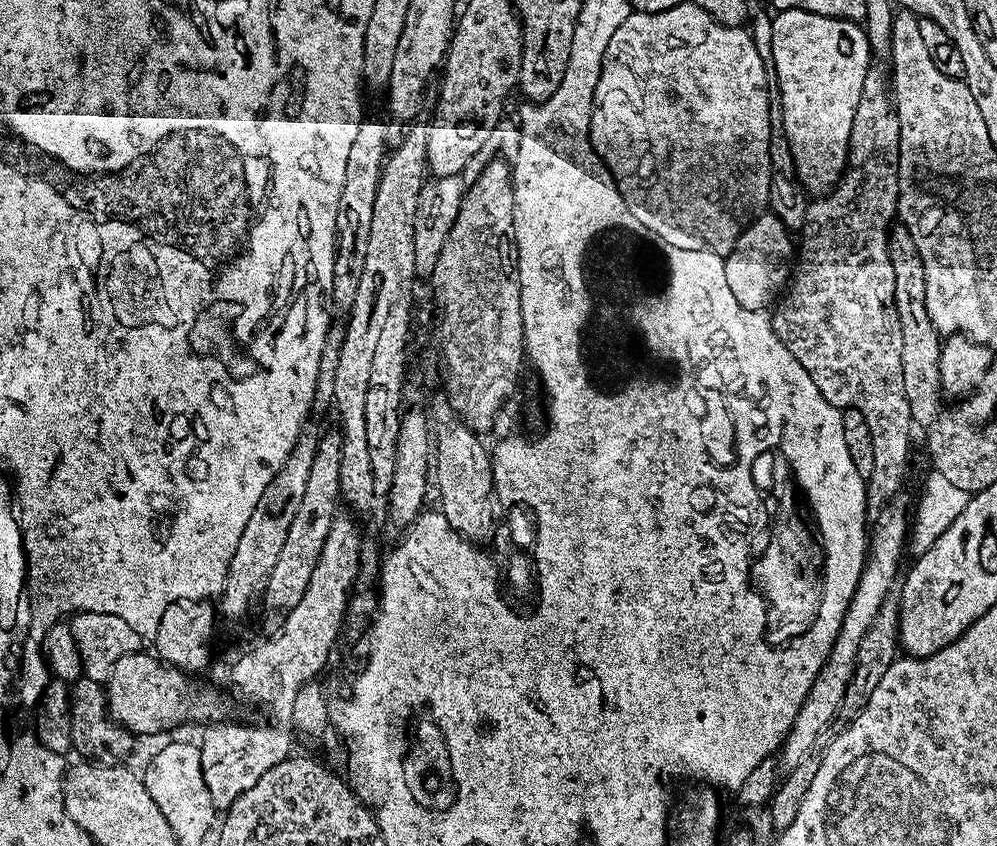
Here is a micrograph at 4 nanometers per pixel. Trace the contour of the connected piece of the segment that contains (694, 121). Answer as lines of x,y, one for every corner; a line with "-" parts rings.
682,2
671,10
661,12
629,11
626,22
614,30
610,46
604,51
601,77
594,90
594,102
590,114
588,141
603,160
613,183
619,188
620,199
626,202
630,214
644,229
654,233
660,241
678,250
702,250
725,258
732,252
738,238
757,217
768,208
770,192
770,68
754,46
751,31
743,27
731,28
719,24
706,10
690,2

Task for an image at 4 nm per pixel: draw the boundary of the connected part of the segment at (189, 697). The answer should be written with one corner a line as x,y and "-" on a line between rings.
144,655
118,658
108,678
106,708
120,727
131,730
137,737
156,736
163,728
176,728
188,719
212,722
219,717
216,715
220,712
220,696
214,689
192,684
193,677
189,673
173,668
159,655

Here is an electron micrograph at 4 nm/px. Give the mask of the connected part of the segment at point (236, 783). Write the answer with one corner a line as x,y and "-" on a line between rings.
216,722
204,736
204,744
199,745
200,761
204,770
204,781
212,798
213,809
227,810
246,790
278,762
293,755
291,731
276,726
250,726
248,724
220,724

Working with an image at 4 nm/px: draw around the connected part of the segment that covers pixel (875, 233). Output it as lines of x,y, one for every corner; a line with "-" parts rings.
876,62
869,63
866,82
862,82
862,98
858,98
858,110
854,110
854,126
850,126
846,153
848,167
836,187
827,196
813,199
808,205
804,227
798,232
798,263
791,273
786,294
775,301
770,319
782,346
786,346
802,370
814,378
818,394
826,398
828,405
837,410
853,408
866,418
874,442
874,467
866,481
866,491
868,512
875,514
897,499
899,492
896,491
904,484
914,429
902,374
902,330
896,313
894,266
888,249
888,237
898,216
896,207
900,197
900,123
890,87
890,72
885,65
883,68

